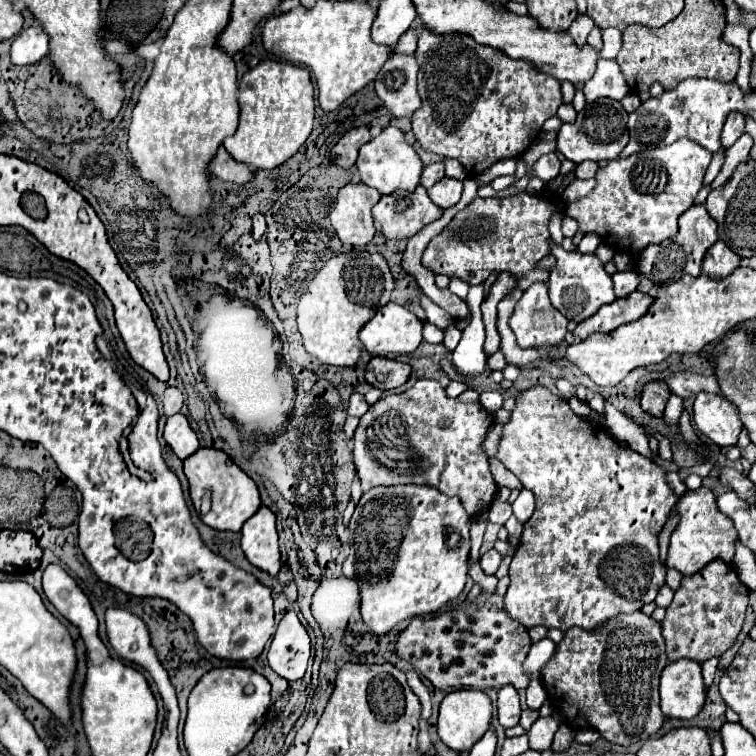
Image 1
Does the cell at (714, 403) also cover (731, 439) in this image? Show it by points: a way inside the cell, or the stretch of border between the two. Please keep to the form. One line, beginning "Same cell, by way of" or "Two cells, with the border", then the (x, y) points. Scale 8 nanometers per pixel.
Same cell, by way of (722, 419)

